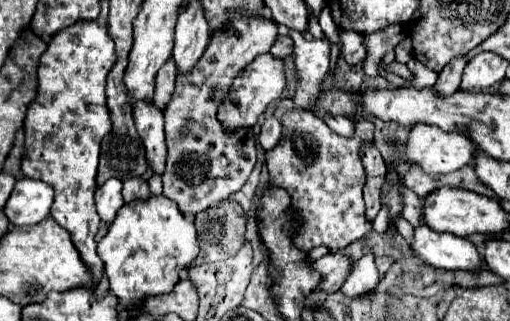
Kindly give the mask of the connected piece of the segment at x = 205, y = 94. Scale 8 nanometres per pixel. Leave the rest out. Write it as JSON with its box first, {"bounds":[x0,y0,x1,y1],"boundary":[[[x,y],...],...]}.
{"bounds":[163,17,277,215],"boundary":[[[235,17],[231,21],[231,27],[227,33],[215,33],[211,37],[203,57],[193,67],[193,71],[189,75],[177,77],[173,99],[169,101],[169,105],[163,111],[165,113],[165,135],[167,135],[167,147],[169,147],[167,169],[163,173],[163,195],[167,199],[171,199],[183,215],[197,215],[197,213],[205,211],[207,207],[213,207],[219,201],[227,199],[229,195],[233,195],[235,191],[239,191],[243,187],[249,173],[253,171],[253,167],[255,167],[255,135],[253,135],[253,131],[239,129],[239,131],[227,135],[215,115],[217,115],[217,107],[219,107],[221,99],[225,99],[229,95],[229,87],[231,87],[235,75],[239,75],[239,71],[243,71],[243,67],[247,63],[251,63],[257,55],[267,53],[275,39],[277,39],[277,23],[275,21]]]}

